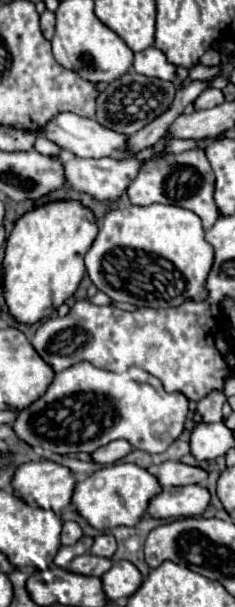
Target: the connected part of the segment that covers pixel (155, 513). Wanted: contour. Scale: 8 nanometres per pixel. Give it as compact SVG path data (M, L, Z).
M174 486L156 494L146 508L152 518L188 518L202 514L210 504L210 494L204 486Z

